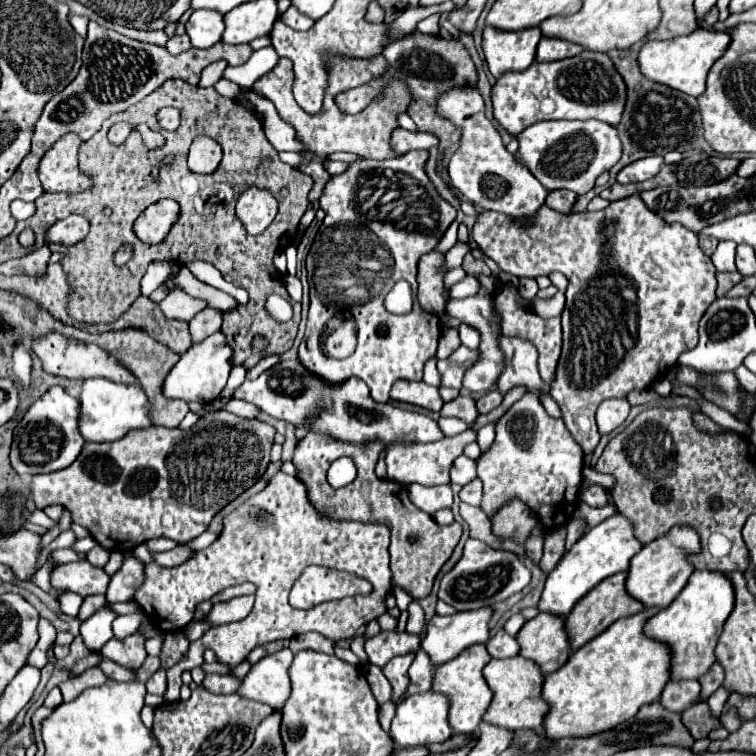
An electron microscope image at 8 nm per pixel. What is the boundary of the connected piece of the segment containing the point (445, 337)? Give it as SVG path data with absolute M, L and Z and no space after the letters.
M446 329L442 333L438 351L436 351L436 359L446 359L448 355L452 355L452 351L456 351L460 347L460 337L458 337L458 329Z

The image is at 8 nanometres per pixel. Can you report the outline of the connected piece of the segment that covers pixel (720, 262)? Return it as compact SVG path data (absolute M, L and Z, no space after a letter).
M720 241L718 249L712 255L712 263L718 271L734 271L734 253L736 253L736 243L732 241Z

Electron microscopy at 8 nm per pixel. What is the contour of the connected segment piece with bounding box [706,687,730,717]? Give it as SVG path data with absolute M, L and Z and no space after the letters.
M720 687L716 693L712 693L712 697L708 697L706 699L706 703L708 703L708 707L710 707L710 713L714 715L714 717L718 717L720 713L722 713L722 705L724 705L724 701L728 699L728 691L724 689L724 687Z

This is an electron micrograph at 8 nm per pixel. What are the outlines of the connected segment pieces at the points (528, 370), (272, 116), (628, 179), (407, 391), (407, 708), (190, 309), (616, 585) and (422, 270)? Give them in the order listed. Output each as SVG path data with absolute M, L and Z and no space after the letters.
M500 337L500 347L506 355L506 369L498 379L498 391L506 395L512 387L526 387L528 393L540 397L548 393L544 381L538 375L536 367L536 347L530 341L516 339L516 337Z
M244 93L238 97L238 101L242 101L246 107L254 107L254 111L264 113L264 131L268 141L274 145L276 151L294 151L294 153L306 153L306 145L298 139L296 129L282 121L274 103L268 99L260 99L254 93Z
M646 157L636 163L630 163L618 173L618 183L640 183L652 179L660 171L662 163L664 163L662 157Z
M398 381L392 391L390 391L392 401L400 401L400 403L410 403L416 407L424 407L430 411L440 411L440 407L444 405L440 393L436 387L426 385L424 381Z
M426 691L420 695L410 695L406 701L402 701L396 707L396 715L392 719L392 729L390 729L392 739L402 747L448 741L454 735L450 723L448 723L448 707L450 707L450 699L442 693Z
M176 289L170 295L166 295L160 303L160 309L168 319L180 319L180 321L190 321L200 309L206 307L206 301L192 299L184 291Z
M626 573L612 575L612 579L604 579L604 583L600 583L600 587L594 587L592 591L588 591L588 595L584 599L580 599L580 603L576 603L576 607L572 609L572 615L568 615L568 619L566 619L566 631L568 631L572 649L580 649L588 641L592 641L596 635L606 631L616 619L640 613L644 609L644 605L640 601L636 601L628 595L624 583L626 583Z
M430 251L418 263L418 301L422 301L422 309L434 313L438 317L444 315L446 299L444 299L444 253Z

